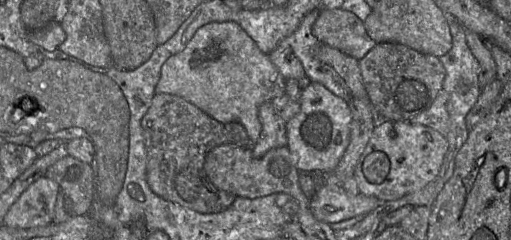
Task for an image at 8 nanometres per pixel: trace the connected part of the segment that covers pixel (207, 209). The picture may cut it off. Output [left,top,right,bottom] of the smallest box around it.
[141,93,254,214]

